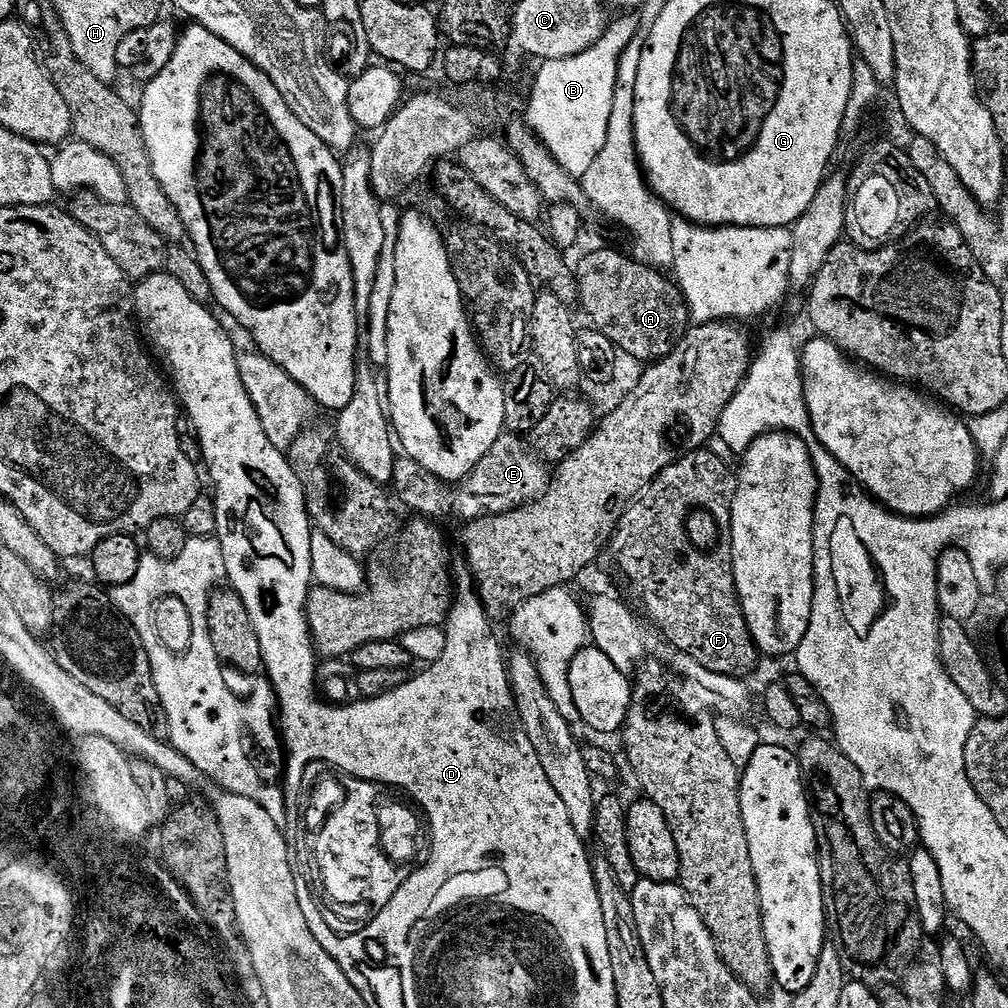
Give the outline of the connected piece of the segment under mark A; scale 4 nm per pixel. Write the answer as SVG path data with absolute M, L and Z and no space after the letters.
M607 246L583 258L581 264L574 269L579 292L578 304L579 307L584 307L585 314L592 319L589 320L591 327L610 338L617 348L626 350L641 362L655 362L671 354L688 332L688 302L675 279L669 278L652 265L633 258L629 253L628 256L613 246Z

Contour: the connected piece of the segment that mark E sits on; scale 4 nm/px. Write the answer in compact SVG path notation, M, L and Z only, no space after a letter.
M504 432L498 437L482 460L464 479L454 483L431 474L418 462L405 456L397 457L391 489L395 499L424 518L438 520L440 516L452 514L462 522L484 516L497 516L513 512L522 505L531 504L548 488L551 471L546 468L544 458L521 435Z

